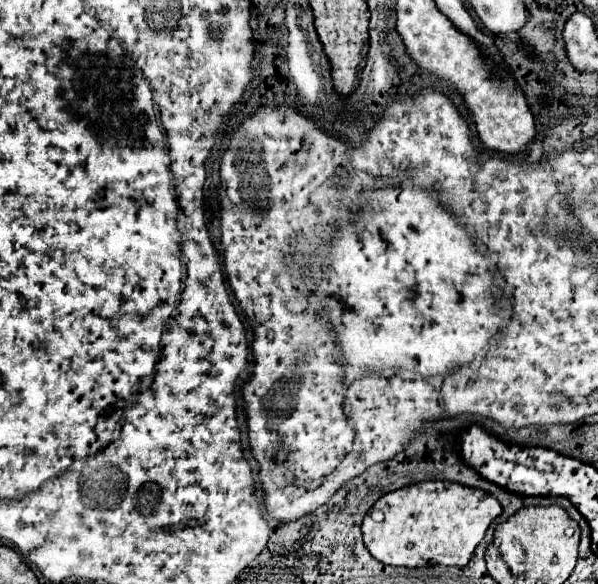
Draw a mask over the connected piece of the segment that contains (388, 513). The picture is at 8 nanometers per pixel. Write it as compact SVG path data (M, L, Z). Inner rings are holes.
M437 480L437 482L421 482L421 484L413 484L413 486L407 486L407 488L399 488L395 492L389 492L385 496L381 496L371 512L367 512L367 516L363 518L363 524L361 524L361 532L363 532L363 542L367 546L367 550L371 552L371 556L387 566L407 566L407 568L415 568L415 566L435 566L435 564L441 564L441 566L465 566L475 550L475 546L481 542L481 538L485 536L489 524L493 522L493 518L497 518L501 514L501 504L497 502L497 498L493 498L491 494L487 494L485 490L479 490L479 488L469 488L469 486L463 486L463 484L457 484L457 482L443 482L443 480ZM373 510L381 510L383 512L383 520L381 522L375 522L371 518L371 512Z

